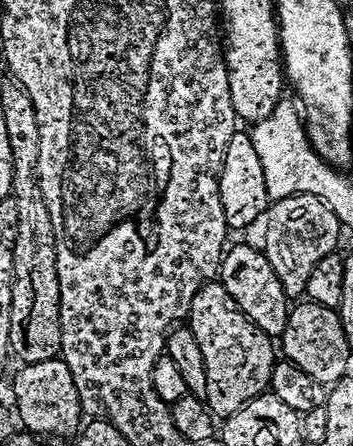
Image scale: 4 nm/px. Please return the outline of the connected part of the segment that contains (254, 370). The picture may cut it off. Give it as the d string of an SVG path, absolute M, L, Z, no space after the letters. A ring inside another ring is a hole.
M220 281L202 285L191 301L187 326L199 341L199 353L203 353L203 365L207 373L207 389L204 398L214 416L224 417L243 409L247 401L266 394L273 372L274 340L265 335L235 305L231 293Z

